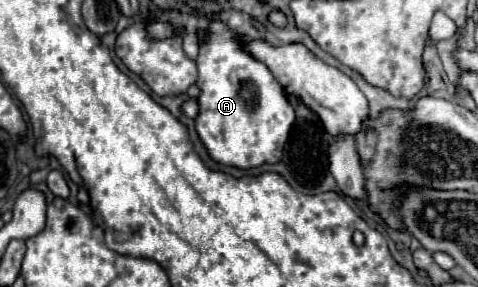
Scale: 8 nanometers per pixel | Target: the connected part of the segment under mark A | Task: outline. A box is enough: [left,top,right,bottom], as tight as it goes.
[195,20,295,168]

